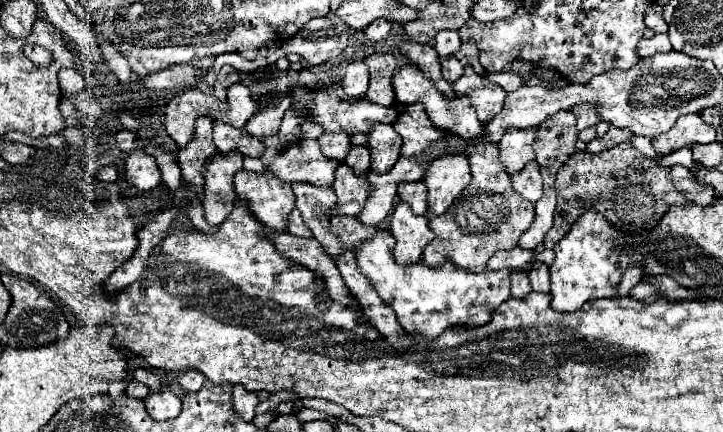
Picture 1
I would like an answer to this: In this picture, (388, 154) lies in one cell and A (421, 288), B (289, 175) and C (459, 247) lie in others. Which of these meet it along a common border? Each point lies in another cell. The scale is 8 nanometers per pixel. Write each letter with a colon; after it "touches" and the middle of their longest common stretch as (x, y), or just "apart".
A: apart
B: apart
C: apart

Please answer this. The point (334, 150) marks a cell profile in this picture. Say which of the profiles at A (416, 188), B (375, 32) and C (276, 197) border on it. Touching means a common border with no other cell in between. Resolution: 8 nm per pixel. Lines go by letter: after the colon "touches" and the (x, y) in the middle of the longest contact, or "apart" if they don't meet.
A: apart
B: apart
C: apart

